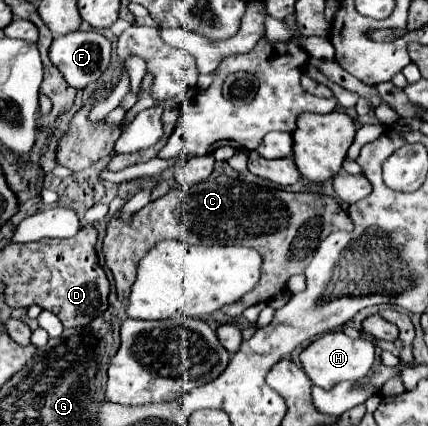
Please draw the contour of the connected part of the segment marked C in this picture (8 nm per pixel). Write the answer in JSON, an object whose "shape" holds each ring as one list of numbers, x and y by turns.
{"shape":[[227,175,209,177,191,189,171,189,167,195,139,209,129,221,121,219,121,209,107,223,103,251,113,271,119,299,127,299,135,283,137,263,161,239,181,239,191,245,249,245,263,255,261,281,243,295,243,299,223,307,223,313,241,317,251,305,271,301,287,291,287,281,305,271,317,243,331,231,351,231,351,217,339,207,337,199,323,193,289,193,285,189,269,189]]}

